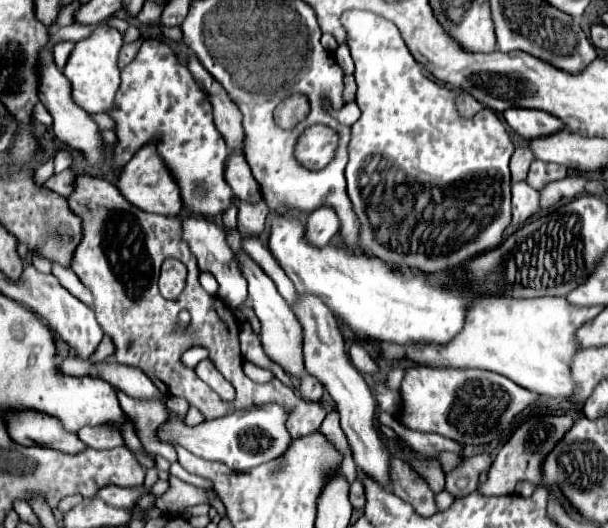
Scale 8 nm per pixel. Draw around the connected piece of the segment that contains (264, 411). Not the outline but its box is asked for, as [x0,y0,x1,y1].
[158,403,292,471]

